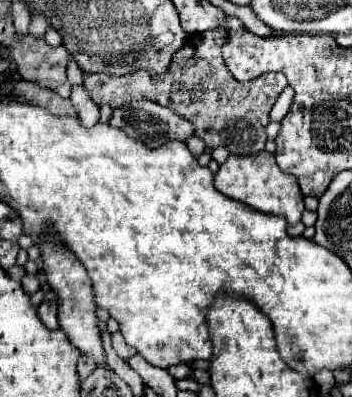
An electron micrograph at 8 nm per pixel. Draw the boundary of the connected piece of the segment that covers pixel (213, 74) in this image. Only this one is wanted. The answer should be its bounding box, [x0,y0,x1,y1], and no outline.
[84,31,288,155]

